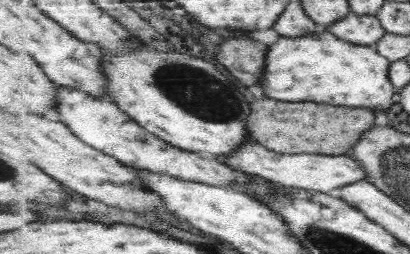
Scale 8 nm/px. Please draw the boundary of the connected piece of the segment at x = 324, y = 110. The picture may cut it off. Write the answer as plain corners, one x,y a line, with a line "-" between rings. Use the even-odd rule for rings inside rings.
276,99
256,101
252,103
252,109
252,121
248,120
249,139
252,137
278,153
346,155
356,147
360,137
376,125
376,113
372,109
350,109
320,103
302,105

